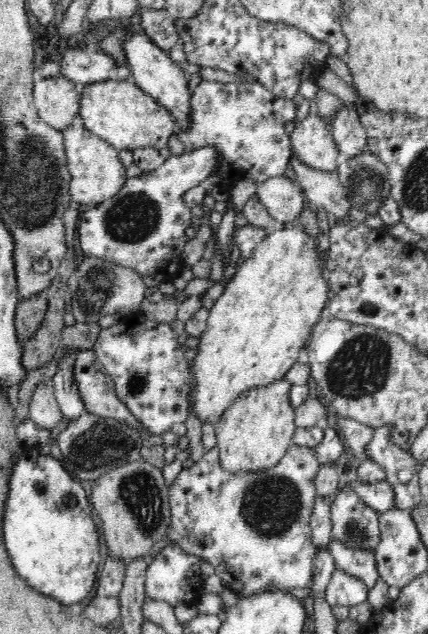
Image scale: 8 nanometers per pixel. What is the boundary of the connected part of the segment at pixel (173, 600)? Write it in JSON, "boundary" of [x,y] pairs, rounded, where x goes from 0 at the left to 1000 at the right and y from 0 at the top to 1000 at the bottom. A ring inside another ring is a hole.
{"boundary":[[[407,856],[376,866],[353,890],[346,891],[339,913],[339,935],[348,943],[376,946],[411,956],[421,951],[456,953],[474,937],[474,912],[470,883],[423,868]]]}

